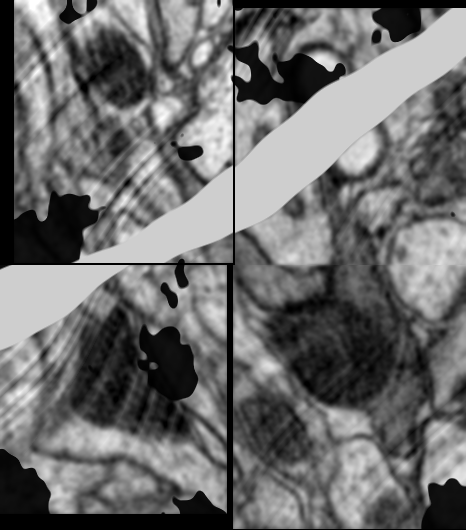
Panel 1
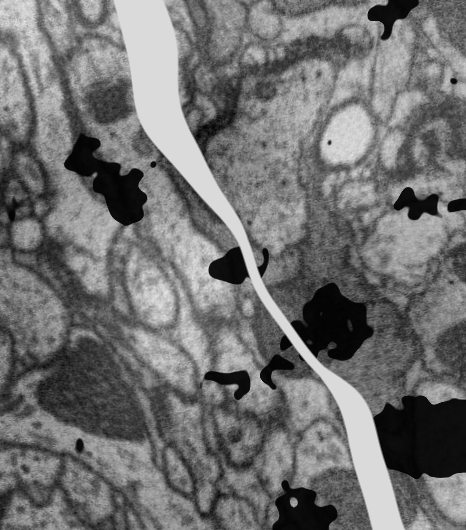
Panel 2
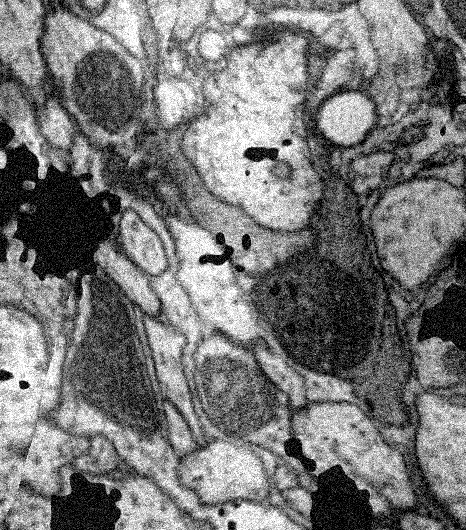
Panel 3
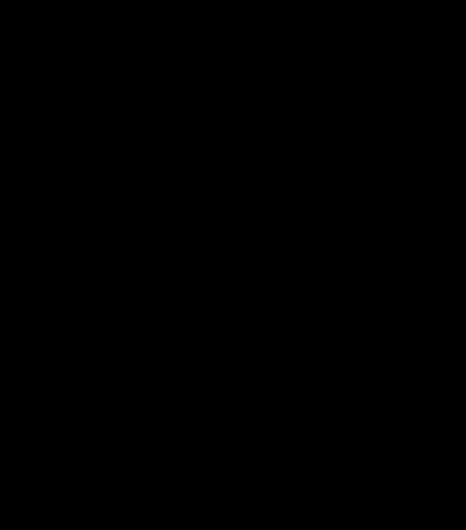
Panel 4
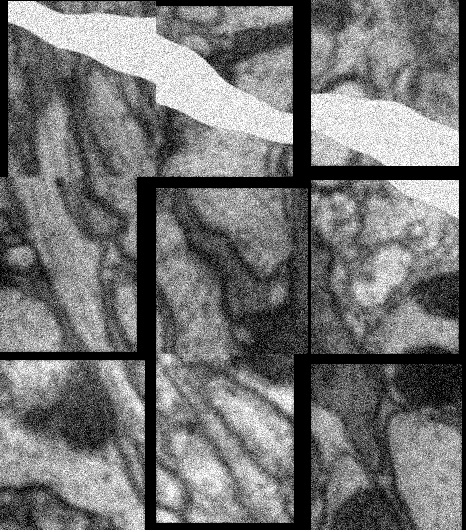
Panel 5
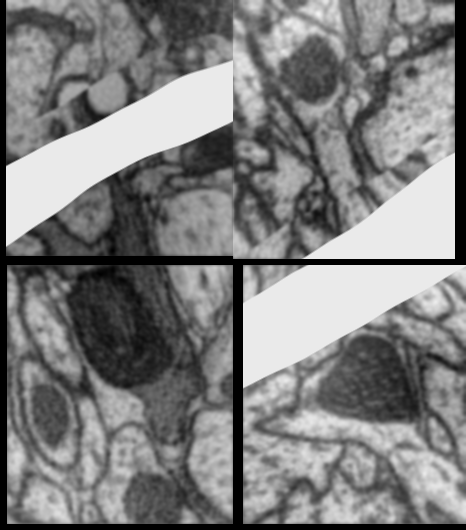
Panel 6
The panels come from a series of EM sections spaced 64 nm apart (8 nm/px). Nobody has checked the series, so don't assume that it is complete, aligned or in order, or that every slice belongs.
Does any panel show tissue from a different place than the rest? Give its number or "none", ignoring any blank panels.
none

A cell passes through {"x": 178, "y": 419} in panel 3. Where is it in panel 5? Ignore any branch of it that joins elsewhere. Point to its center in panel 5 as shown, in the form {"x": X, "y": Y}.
{"x": 163, "y": 486}

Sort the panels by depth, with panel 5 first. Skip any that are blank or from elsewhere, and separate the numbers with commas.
5, 2, 6, 1, 3

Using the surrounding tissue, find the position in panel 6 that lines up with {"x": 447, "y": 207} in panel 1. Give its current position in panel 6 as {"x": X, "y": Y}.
{"x": 218, "y": 181}

